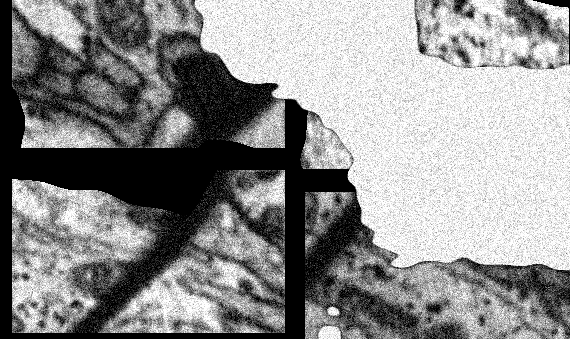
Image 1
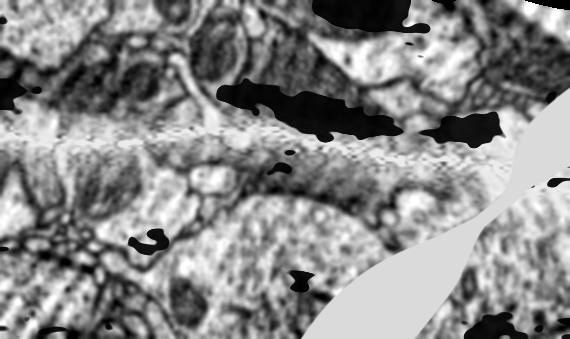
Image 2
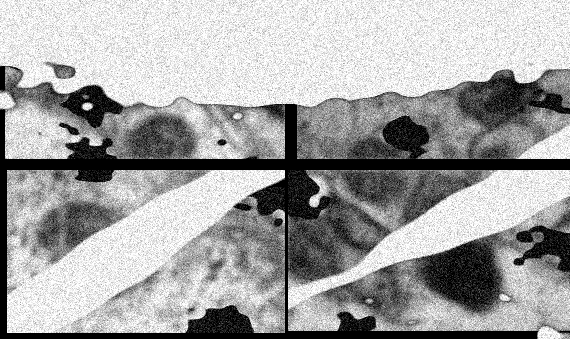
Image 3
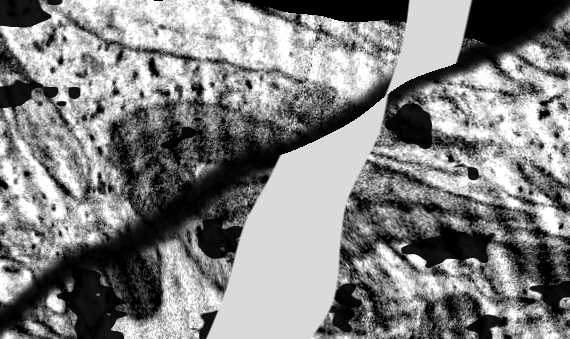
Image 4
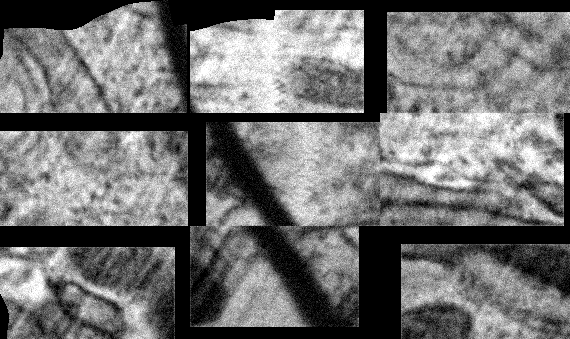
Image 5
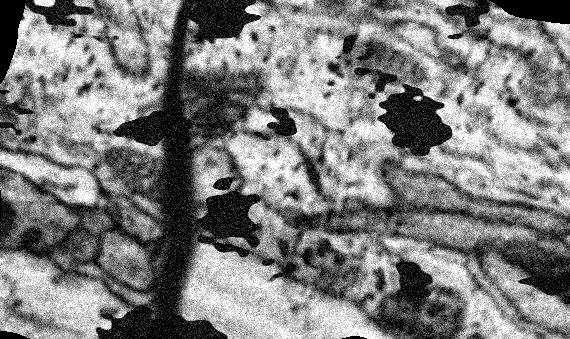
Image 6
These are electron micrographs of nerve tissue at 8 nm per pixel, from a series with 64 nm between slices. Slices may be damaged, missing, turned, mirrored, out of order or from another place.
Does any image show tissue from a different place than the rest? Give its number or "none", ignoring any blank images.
2

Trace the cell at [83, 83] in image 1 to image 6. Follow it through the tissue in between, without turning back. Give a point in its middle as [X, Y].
[119, 255]

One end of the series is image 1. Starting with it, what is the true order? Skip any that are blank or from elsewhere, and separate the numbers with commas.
1, 3, 6, 5, 4

